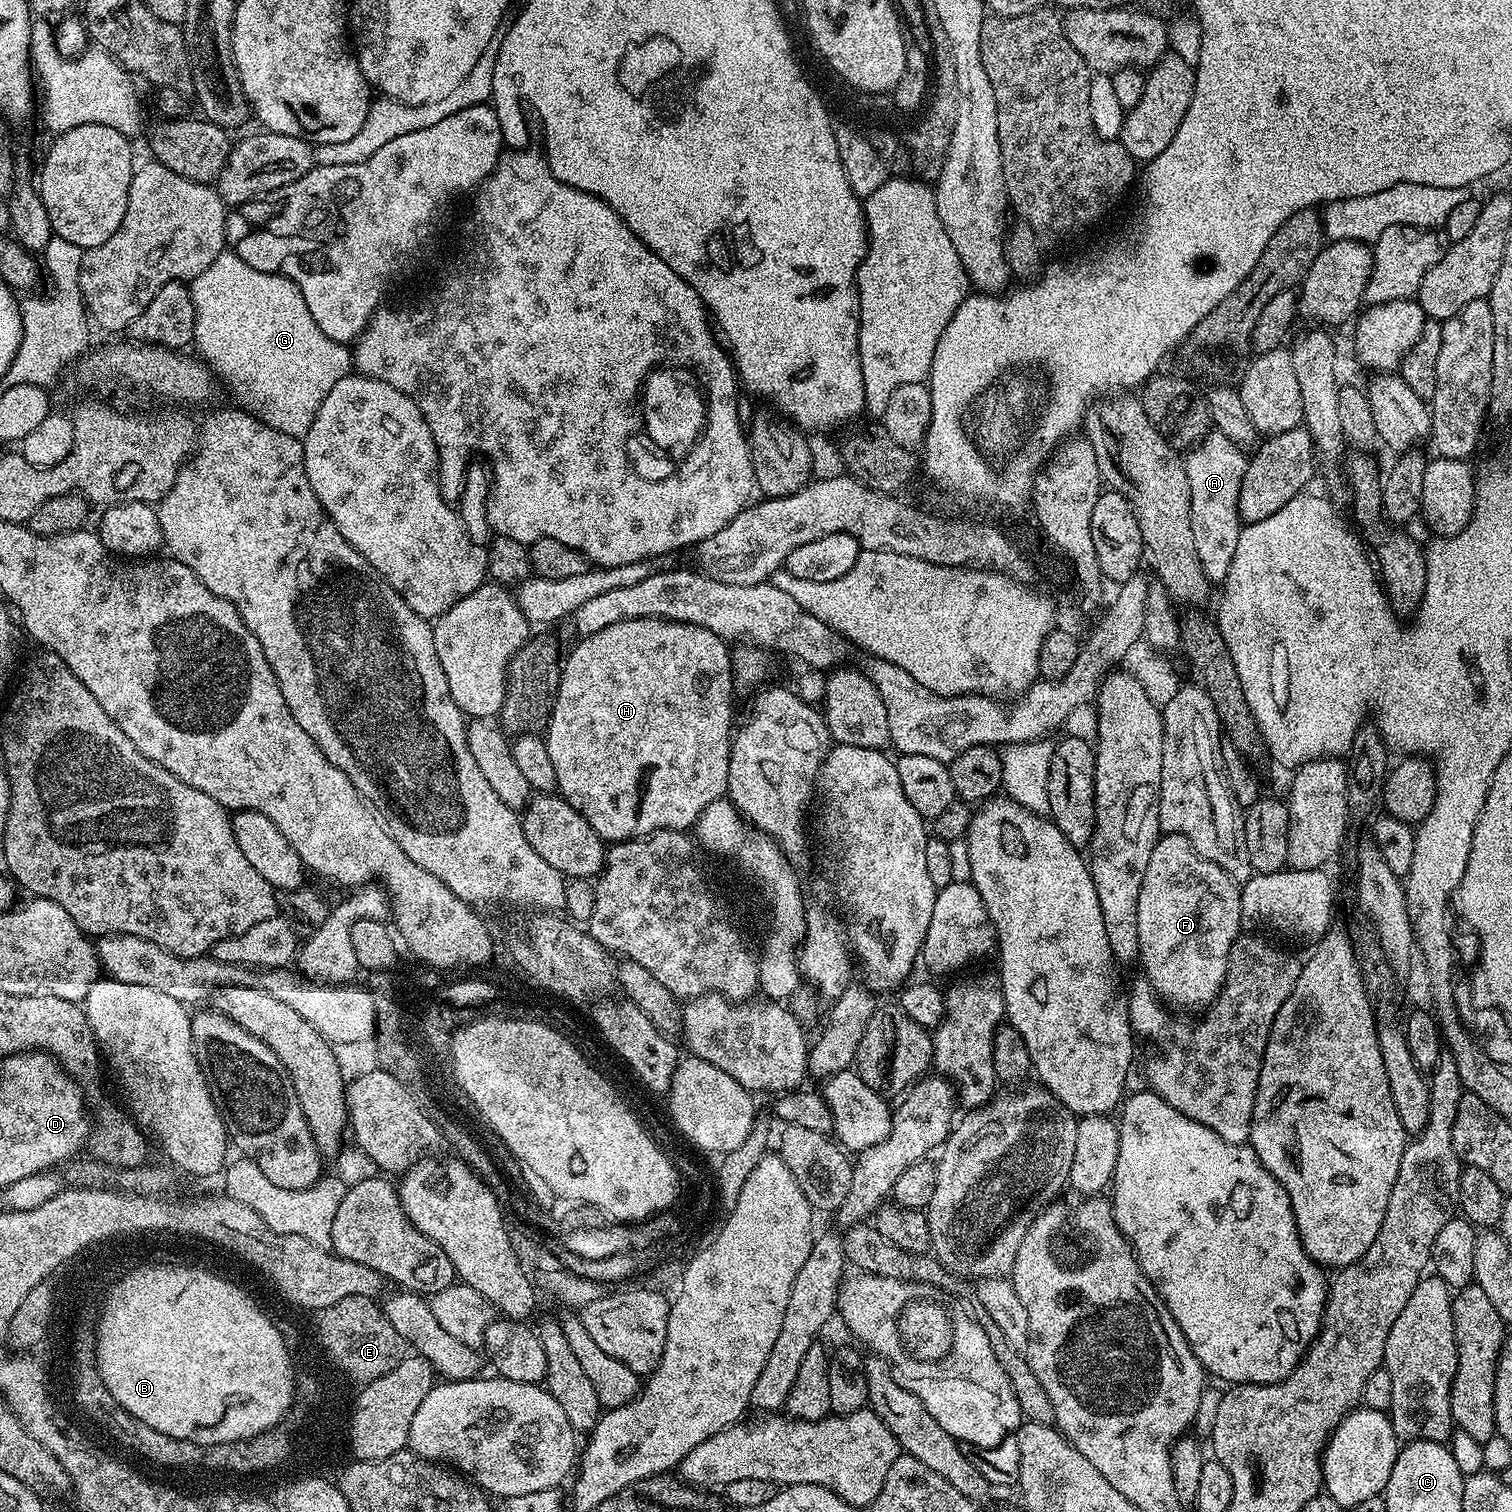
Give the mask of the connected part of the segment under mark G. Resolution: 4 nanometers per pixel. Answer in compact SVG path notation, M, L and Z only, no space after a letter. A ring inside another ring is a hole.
M231 250L220 252L218 258L214 258L214 262L210 262L210 266L206 270L202 270L202 274L198 274L192 279L190 287L194 302L194 314L196 315L194 348L200 359L212 369L215 379L219 383L221 380L232 391L233 398L237 400L233 401L243 411L251 412L252 415L258 417L264 424L269 424L274 430L282 430L282 434L304 437L310 430L316 412L322 406L322 401L326 399L326 394L330 394L334 382L342 382L342 378L346 378L353 371L354 365L349 345L334 342L334 338L326 338L326 334L322 334L322 326L318 326L318 322L314 322L314 314L310 314L310 306L306 306L306 298L302 298L302 290L293 280L281 276L278 272L254 270L254 266L246 266L246 262L242 262L242 258L238 258Z

